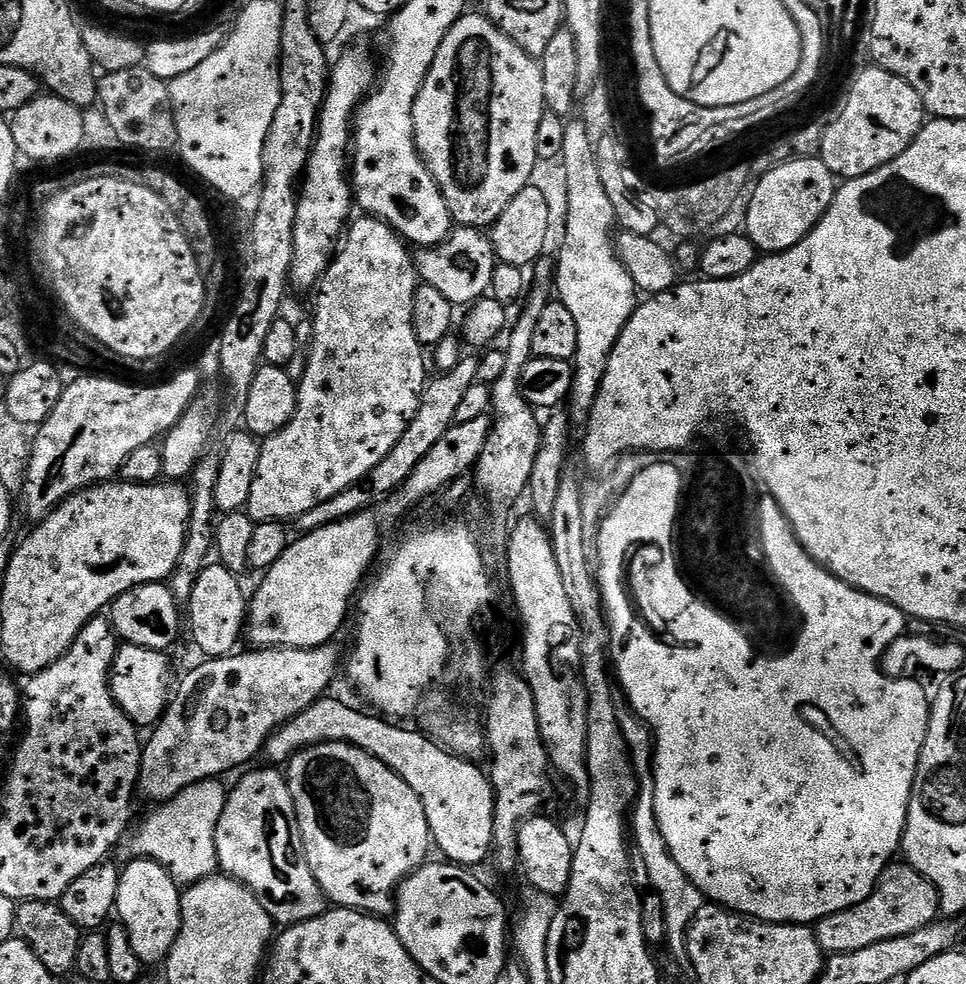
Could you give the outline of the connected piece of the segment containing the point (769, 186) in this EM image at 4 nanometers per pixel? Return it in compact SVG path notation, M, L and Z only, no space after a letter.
M793 158L779 164L774 170L770 170L770 174L755 181L747 197L747 236L752 239L756 249L764 254L790 250L811 234L813 226L828 213L828 207L836 197L837 187L837 177L818 158Z

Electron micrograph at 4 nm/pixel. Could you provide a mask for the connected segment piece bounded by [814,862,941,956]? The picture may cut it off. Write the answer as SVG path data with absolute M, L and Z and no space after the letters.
M889 863L885 868L880 881L876 883L876 889L870 898L866 898L866 902L816 921L814 931L825 953L841 956L874 946L874 942L902 938L906 934L914 934L914 930L922 930L922 926L933 924L941 915L940 895L934 885L921 872L914 870L911 864L896 863Z

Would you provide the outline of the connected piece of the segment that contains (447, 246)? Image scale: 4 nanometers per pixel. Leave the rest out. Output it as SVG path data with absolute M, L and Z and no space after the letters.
M460 226L436 248L419 249L414 263L419 279L450 298L453 306L471 306L489 295L498 261L491 239L481 229Z

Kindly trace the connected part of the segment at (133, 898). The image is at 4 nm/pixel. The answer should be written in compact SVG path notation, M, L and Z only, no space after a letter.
M143 858L129 861L120 874L115 915L118 920L120 916L119 923L128 931L130 946L134 946L134 954L138 954L141 965L163 965L180 933L182 888L158 862Z

